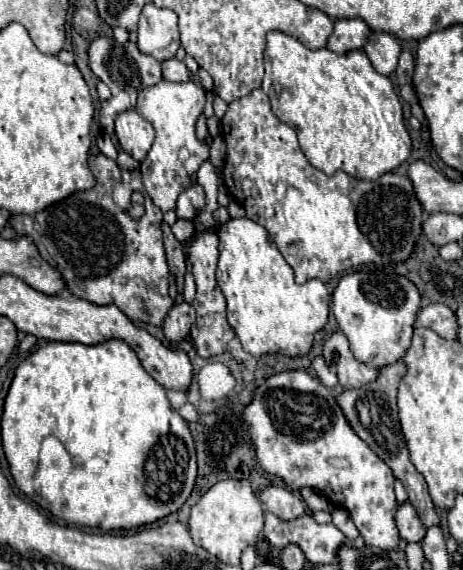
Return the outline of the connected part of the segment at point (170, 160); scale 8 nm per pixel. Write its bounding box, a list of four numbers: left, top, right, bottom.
[135,81,209,211]

